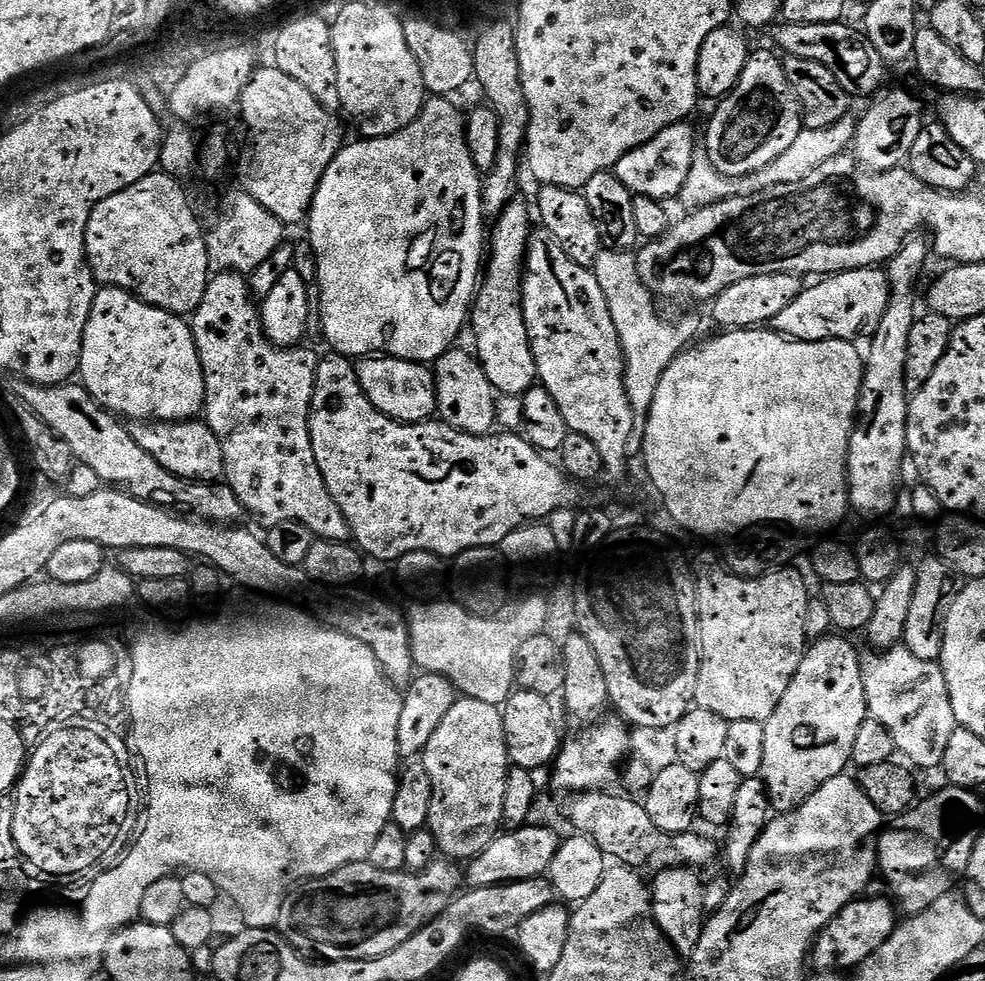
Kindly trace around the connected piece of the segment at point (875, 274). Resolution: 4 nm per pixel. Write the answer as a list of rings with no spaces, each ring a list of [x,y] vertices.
[[[879,267],[856,268],[852,272],[833,272],[831,276],[826,276],[812,282],[812,285],[805,287],[778,314],[770,321],[771,331],[779,332],[788,337],[789,340],[852,340],[863,330],[880,319],[886,306],[888,305],[888,274],[887,271]]]

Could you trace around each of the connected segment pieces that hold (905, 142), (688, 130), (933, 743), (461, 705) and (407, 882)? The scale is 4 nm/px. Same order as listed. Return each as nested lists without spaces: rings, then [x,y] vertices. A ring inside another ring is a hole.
[[[886,88],[870,102],[854,128],[852,150],[858,161],[872,171],[885,172],[901,167],[924,127],[919,102],[904,90]]]
[[[681,122],[679,124],[671,124],[666,130],[662,130],[654,138],[650,138],[650,142],[646,142],[641,148],[635,148],[627,152],[615,166],[615,174],[622,182],[622,186],[626,186],[633,196],[645,196],[651,200],[659,200],[668,202],[668,199],[679,197],[682,186],[690,174],[691,164],[695,160],[698,153],[698,136],[692,133],[691,123]]]
[[[903,646],[872,655],[876,656],[865,655],[862,660],[864,700],[868,703],[869,717],[886,726],[901,757],[904,755],[920,768],[939,769],[944,762],[946,742],[950,742],[950,734],[954,734],[958,726],[950,706],[944,671],[937,661],[914,658]]]
[[[457,699],[456,704],[450,706],[450,714],[446,714],[442,722],[438,722],[438,730],[434,730],[430,742],[422,753],[422,763],[426,774],[430,774],[432,787],[427,831],[434,834],[437,849],[445,857],[456,862],[473,860],[479,852],[486,850],[486,846],[490,846],[492,840],[496,839],[498,829],[503,822],[502,804],[505,801],[506,780],[510,769],[503,711],[490,702]]]
[[[437,858],[433,860],[430,866],[426,866],[426,870],[421,872],[387,872],[386,870],[378,870],[373,864],[361,862],[358,864],[347,864],[338,870],[334,870],[329,876],[317,876],[315,880],[305,880],[293,887],[291,891],[284,897],[284,905],[280,907],[280,918],[278,921],[278,931],[297,952],[301,954],[312,954],[308,952],[317,952],[321,961],[327,962],[330,960],[373,960],[382,954],[390,954],[398,946],[402,946],[402,942],[409,940],[421,926],[428,923],[430,920],[435,920],[436,915],[442,910],[446,910],[446,906],[452,903],[454,897],[457,895],[462,884],[462,872],[456,868],[455,863],[449,862],[444,858]]]

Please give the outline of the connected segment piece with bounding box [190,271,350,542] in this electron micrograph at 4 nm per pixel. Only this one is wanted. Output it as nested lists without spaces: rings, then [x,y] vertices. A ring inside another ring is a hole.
[[[236,271],[217,272],[209,279],[208,285],[206,286],[206,294],[202,294],[202,302],[190,316],[192,337],[196,343],[200,366],[204,375],[202,420],[210,430],[214,430],[214,434],[218,438],[218,442],[222,448],[222,458],[224,459],[223,479],[226,481],[228,488],[234,490],[234,494],[238,498],[240,505],[243,506],[245,513],[251,514],[253,512],[254,515],[268,520],[267,522],[297,520],[298,522],[302,522],[302,526],[306,526],[311,530],[313,537],[321,540],[347,541],[350,536],[348,523],[338,506],[338,502],[334,502],[330,490],[326,490],[326,482],[318,470],[318,462],[314,458],[314,446],[310,442],[308,415],[310,414],[312,395],[314,394],[314,378],[316,377],[316,362],[318,359],[317,353],[312,353],[310,349],[304,348],[305,346],[279,348],[277,344],[271,344],[264,337],[264,327],[260,325],[259,307],[255,303],[252,305],[252,303],[254,303],[254,297],[248,291],[247,279],[241,273]]]

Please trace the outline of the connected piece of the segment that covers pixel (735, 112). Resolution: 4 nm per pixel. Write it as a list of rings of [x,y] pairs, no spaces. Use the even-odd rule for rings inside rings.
[[[756,54],[749,55],[738,82],[717,104],[720,105],[717,106],[716,113],[709,118],[704,136],[702,132],[702,148],[707,153],[713,170],[724,176],[737,178],[762,171],[790,149],[802,129],[800,104],[796,100],[796,95],[792,93],[792,87],[784,73],[784,65],[779,59],[763,60]]]

